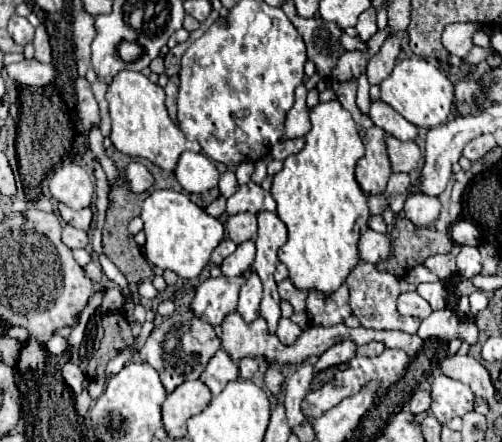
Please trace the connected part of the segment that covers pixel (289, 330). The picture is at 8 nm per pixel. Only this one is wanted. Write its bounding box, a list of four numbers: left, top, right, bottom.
[275,318,301,344]

